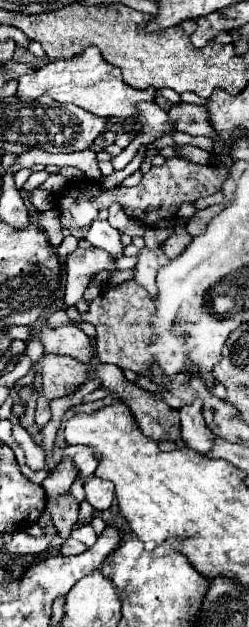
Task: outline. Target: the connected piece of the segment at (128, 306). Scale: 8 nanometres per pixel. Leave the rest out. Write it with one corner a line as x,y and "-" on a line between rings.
128,280
128,282
112,288
110,292
102,292
90,304
88,314
82,314
82,318
96,328
96,356
100,358
100,362
104,362
104,364
116,364
122,370
132,370
132,372
136,372
140,376
150,376
152,374
150,368
156,362
154,356
152,356
152,352
148,350
148,346
150,346
150,320
152,320
152,314
154,314
154,302
152,302
150,294
146,292
146,288
142,288
134,280

